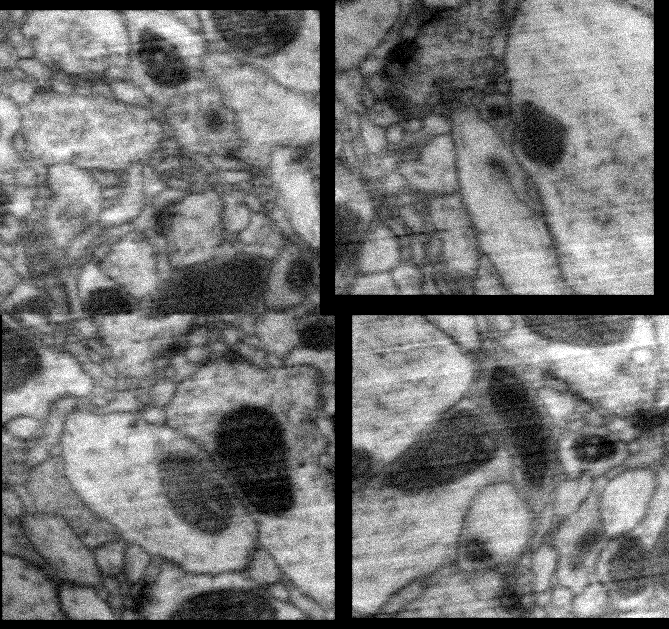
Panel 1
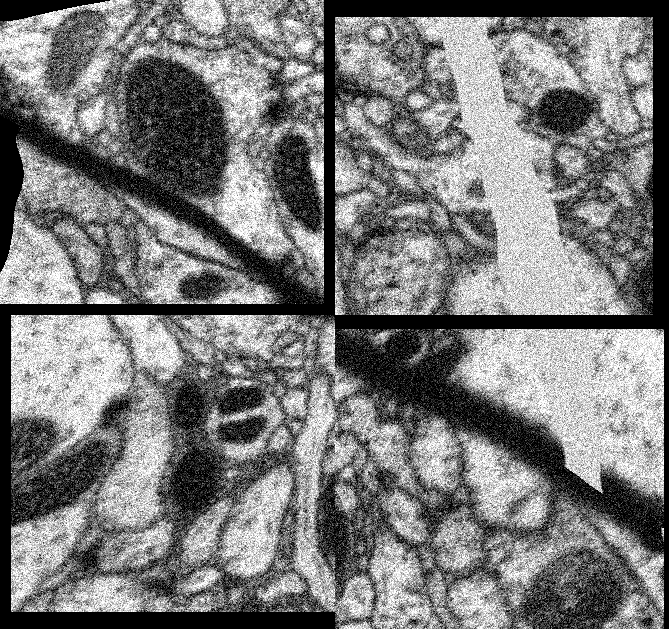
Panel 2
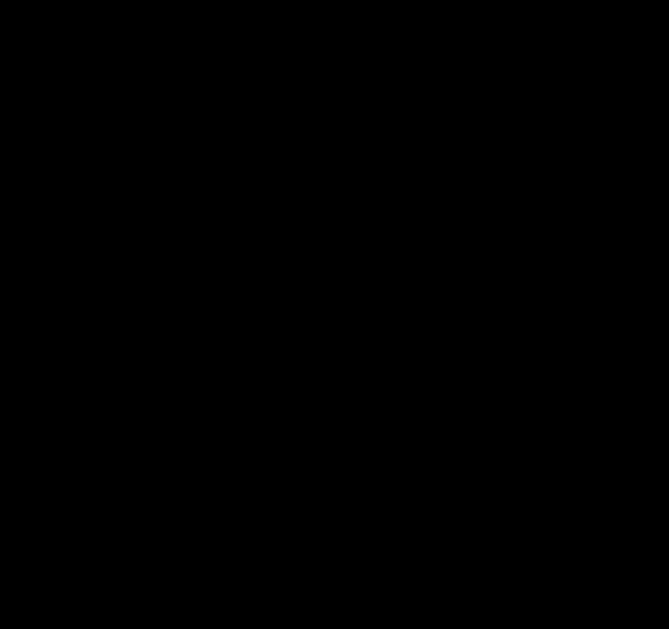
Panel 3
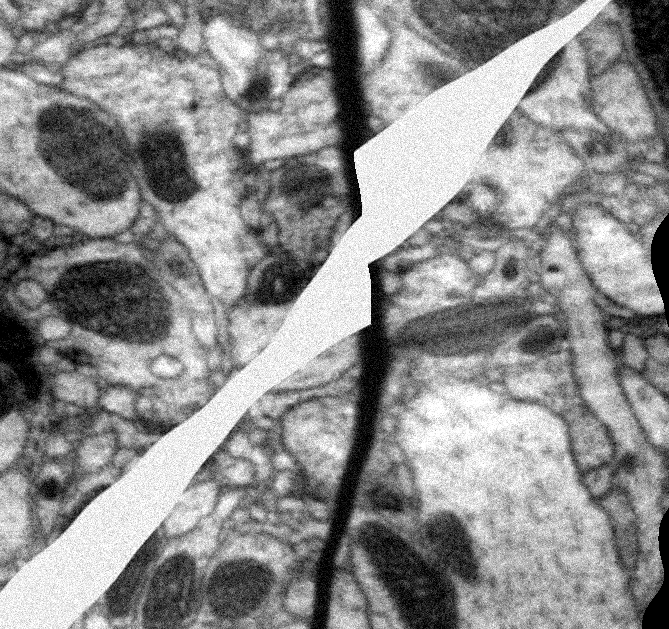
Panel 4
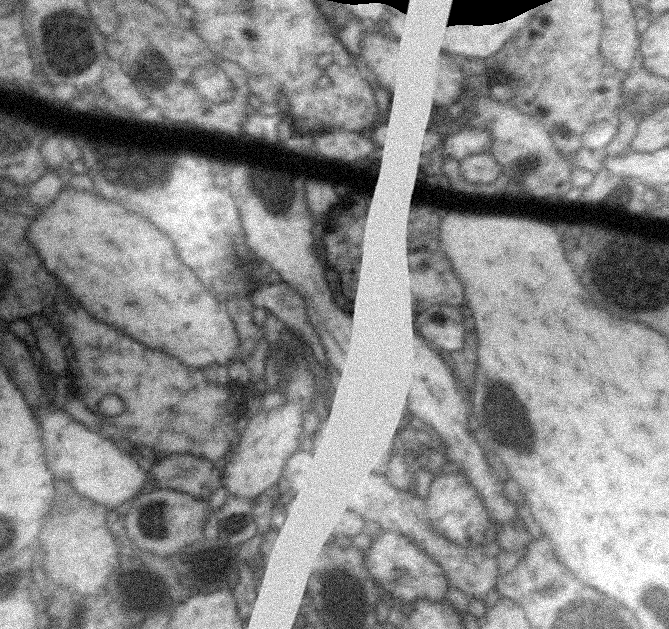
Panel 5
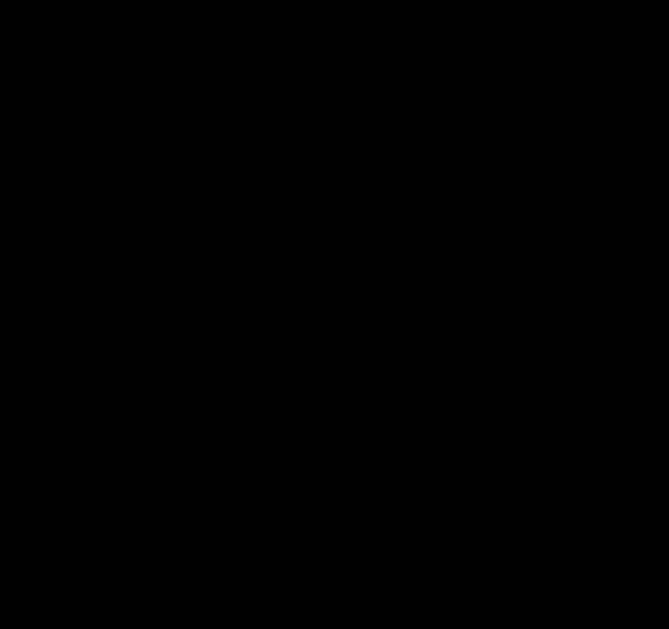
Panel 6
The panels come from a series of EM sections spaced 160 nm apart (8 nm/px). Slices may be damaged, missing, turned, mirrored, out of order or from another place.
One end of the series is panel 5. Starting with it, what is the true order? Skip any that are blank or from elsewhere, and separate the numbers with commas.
5, 2, 1, 4

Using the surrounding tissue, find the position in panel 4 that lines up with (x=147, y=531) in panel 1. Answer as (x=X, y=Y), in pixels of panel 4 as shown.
(x=44, y=205)

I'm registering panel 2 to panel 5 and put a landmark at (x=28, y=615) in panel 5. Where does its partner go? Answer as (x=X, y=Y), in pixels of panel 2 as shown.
(x=58, y=532)

